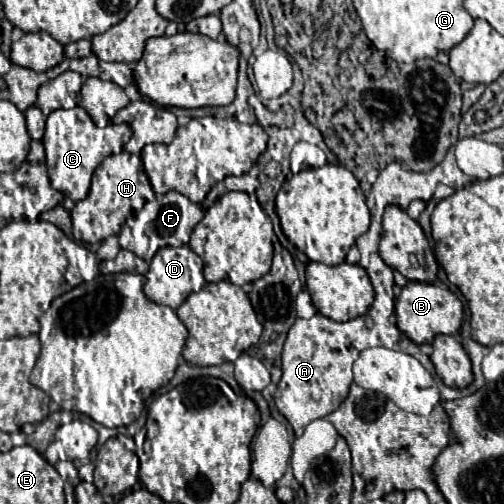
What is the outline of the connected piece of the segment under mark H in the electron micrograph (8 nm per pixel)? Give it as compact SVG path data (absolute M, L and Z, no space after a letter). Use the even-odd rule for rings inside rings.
M122 151L120 155L110 155L96 169L88 197L78 201L70 211L74 239L100 243L110 235L118 235L124 221L140 211L146 202L154 199L155 193L144 172L140 155L132 155L126 151ZM112 163L114 163L114 169L112 169Z

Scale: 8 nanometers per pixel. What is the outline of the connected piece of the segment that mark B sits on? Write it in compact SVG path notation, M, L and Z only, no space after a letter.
M410 281L402 289L400 297L396 299L394 313L398 317L398 323L396 323L398 329L418 345L432 343L436 335L456 335L464 319L464 307L450 289L428 285L428 283L416 283L416 281Z

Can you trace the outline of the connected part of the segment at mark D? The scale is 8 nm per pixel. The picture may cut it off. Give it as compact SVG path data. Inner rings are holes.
M162 247L152 263L150 271L146 273L146 283L144 283L144 293L150 301L158 305L168 305L172 309L178 309L182 301L192 293L200 291L204 287L204 275L202 275L202 259L188 247Z

